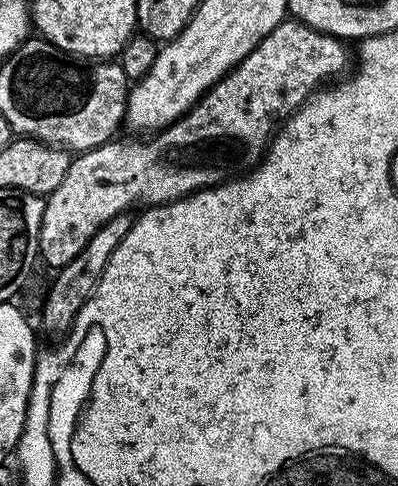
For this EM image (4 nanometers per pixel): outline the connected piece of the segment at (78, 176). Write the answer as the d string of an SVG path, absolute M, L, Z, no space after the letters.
M285 18L176 123L151 137L132 137L136 139L129 143L109 141L93 151L77 154L66 177L62 177L62 185L47 196L44 204L39 258L43 262L45 259L52 269L59 269L74 261L74 257L86 249L90 239L108 221L125 214L132 202L141 203L141 208L151 209L173 203L176 199L187 199L196 191L218 187L221 183L247 175L264 158L274 132L284 120L289 119L317 88L345 74L348 51L344 47L347 46L333 35L316 31L298 19Z

